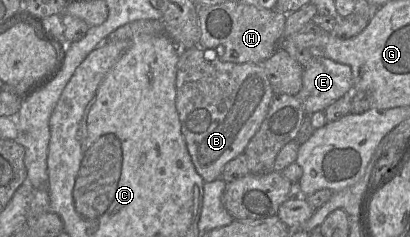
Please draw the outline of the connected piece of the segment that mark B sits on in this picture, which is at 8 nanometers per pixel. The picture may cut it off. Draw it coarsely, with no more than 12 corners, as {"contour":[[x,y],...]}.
{"contour":[[181,49],[176,109],[205,182],[275,95],[262,64]]}

